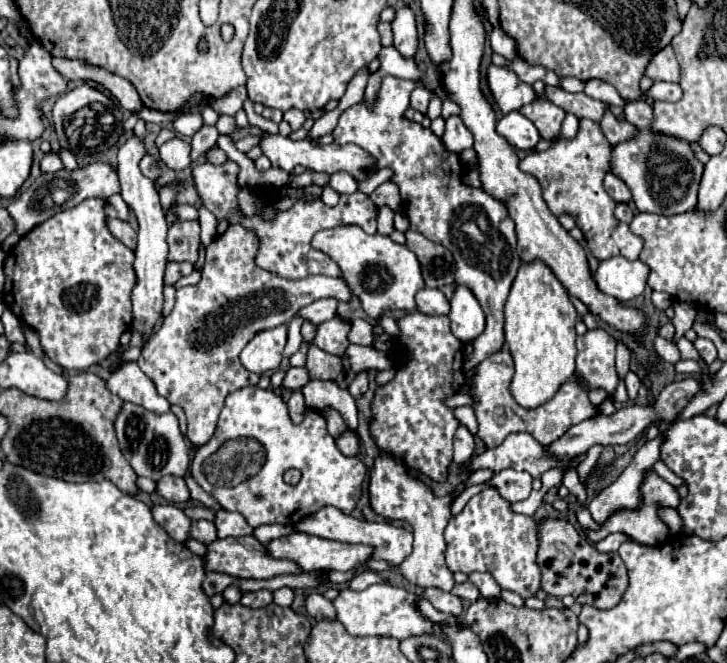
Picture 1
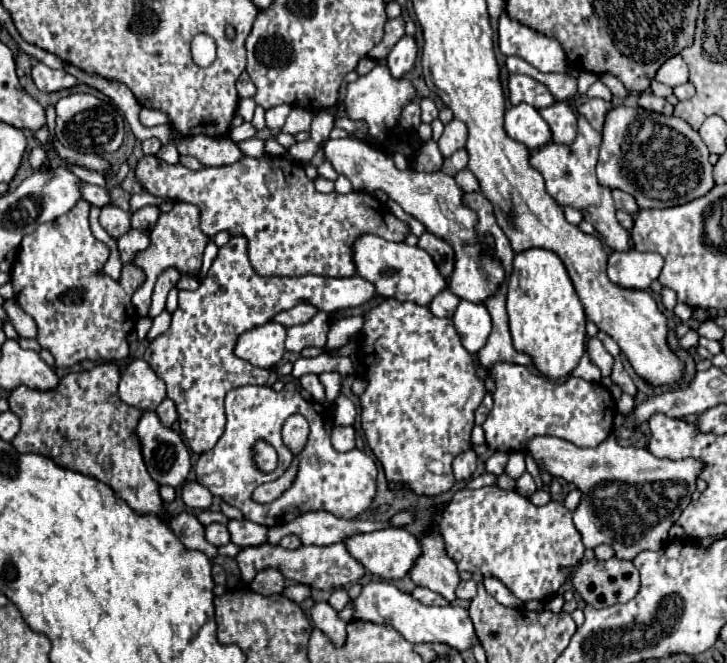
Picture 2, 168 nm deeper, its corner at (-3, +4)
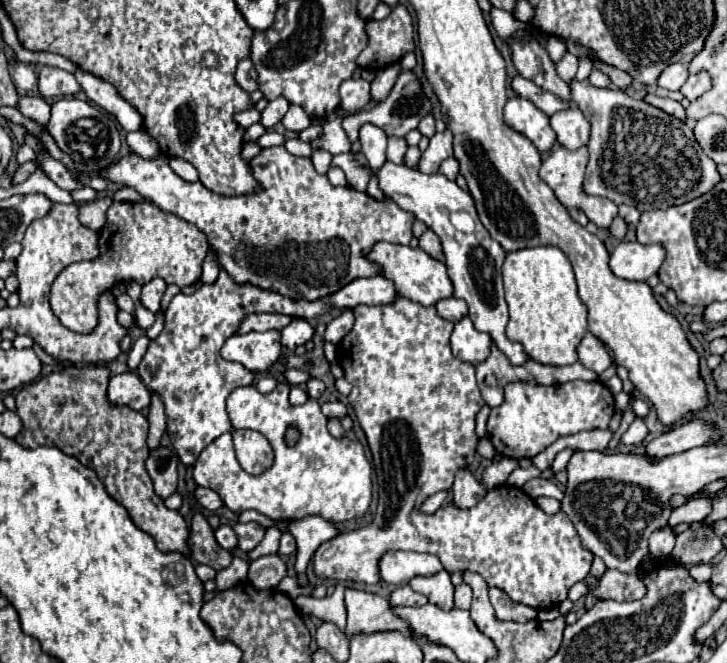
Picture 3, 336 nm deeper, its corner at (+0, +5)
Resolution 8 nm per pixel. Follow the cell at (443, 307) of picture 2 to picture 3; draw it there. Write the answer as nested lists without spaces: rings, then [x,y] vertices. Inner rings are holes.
[[[450,296],[450,298],[442,298],[440,302],[436,302],[436,312],[446,320],[456,322],[462,316],[468,314],[468,306],[466,306],[464,300],[458,300],[458,298]]]

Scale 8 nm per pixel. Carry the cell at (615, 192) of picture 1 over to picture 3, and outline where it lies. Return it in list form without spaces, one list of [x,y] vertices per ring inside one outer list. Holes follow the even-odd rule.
[[[620,204],[620,206],[618,206],[618,214],[626,220],[626,224],[636,224],[636,222],[640,220],[640,212],[638,212],[634,206]]]

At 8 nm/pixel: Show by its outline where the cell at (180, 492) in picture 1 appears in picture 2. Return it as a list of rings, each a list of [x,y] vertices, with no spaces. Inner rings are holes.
[[[197,481],[185,483],[181,497],[183,497],[187,507],[195,507],[195,509],[209,509],[211,503],[213,503],[213,495],[209,493],[209,489],[199,485]]]

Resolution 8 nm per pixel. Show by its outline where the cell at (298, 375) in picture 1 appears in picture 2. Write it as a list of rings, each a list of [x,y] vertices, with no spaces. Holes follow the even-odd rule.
[[[303,375],[303,377],[299,379],[299,383],[301,383],[303,389],[307,389],[307,391],[311,393],[311,397],[313,397],[315,401],[325,403],[325,389],[323,389],[323,385],[319,383],[317,375]]]

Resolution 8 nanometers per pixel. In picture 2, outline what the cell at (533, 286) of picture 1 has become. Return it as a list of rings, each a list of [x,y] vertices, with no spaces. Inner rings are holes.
[[[527,249],[513,257],[513,271],[507,281],[507,313],[509,313],[513,347],[521,353],[527,353],[541,375],[557,379],[569,375],[577,367],[579,359],[583,357],[587,317],[559,255],[547,249]]]

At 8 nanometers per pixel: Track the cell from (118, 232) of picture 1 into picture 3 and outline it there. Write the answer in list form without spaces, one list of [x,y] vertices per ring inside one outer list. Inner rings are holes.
[[[98,196],[92,202],[80,204],[80,222],[86,228],[100,232],[104,228],[104,222],[108,222],[106,212],[110,206],[112,206],[112,198],[108,198],[108,196]]]

